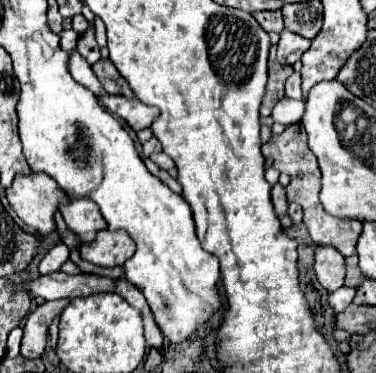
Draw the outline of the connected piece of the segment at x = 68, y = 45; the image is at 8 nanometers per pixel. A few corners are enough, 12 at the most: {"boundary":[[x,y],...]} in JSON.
{"boundary":[[72,29],[60,33],[60,49],[76,49],[78,35]]}

